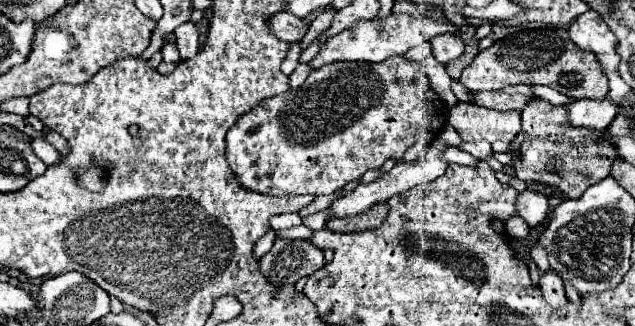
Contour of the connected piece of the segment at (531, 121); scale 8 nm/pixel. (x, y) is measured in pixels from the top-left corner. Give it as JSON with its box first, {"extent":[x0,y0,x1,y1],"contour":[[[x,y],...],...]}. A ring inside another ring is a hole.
{"extent":[511,99,617,199],"contour":[[[533,99],[521,111],[523,123],[519,135],[511,143],[513,169],[523,181],[537,181],[563,191],[569,199],[579,199],[587,187],[605,179],[617,159],[615,145],[601,131],[585,131],[567,127],[567,107],[555,107],[545,99]]]}

